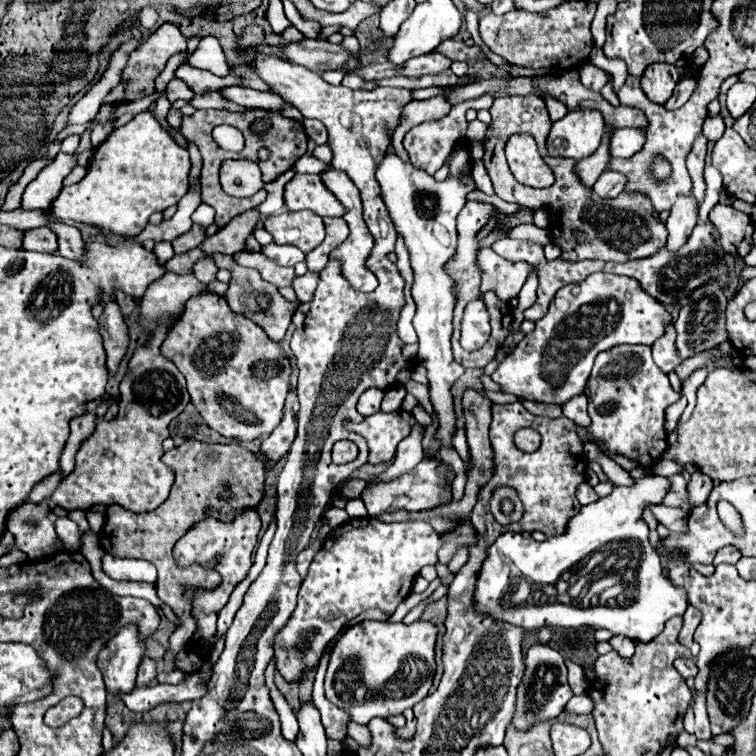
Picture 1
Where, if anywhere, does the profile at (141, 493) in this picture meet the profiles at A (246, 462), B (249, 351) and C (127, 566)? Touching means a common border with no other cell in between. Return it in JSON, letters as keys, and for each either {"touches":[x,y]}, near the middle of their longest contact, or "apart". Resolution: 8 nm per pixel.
{"A":{"touches":[161,502]},"B":{"touches":[175,365]},"C":"apart"}

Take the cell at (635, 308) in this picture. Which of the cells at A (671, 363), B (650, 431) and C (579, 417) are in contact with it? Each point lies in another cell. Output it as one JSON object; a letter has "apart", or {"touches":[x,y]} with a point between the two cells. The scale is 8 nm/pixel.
{"A":{"touches":[663,333]},"B":{"touches":[608,349]},"C":{"touches":[572,397]}}

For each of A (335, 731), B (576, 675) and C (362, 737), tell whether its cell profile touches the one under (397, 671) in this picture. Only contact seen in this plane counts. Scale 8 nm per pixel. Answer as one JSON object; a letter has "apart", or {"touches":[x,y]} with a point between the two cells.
{"A":{"touches":[324,689]},"B":"apart","C":{"touches":[357,723]}}

